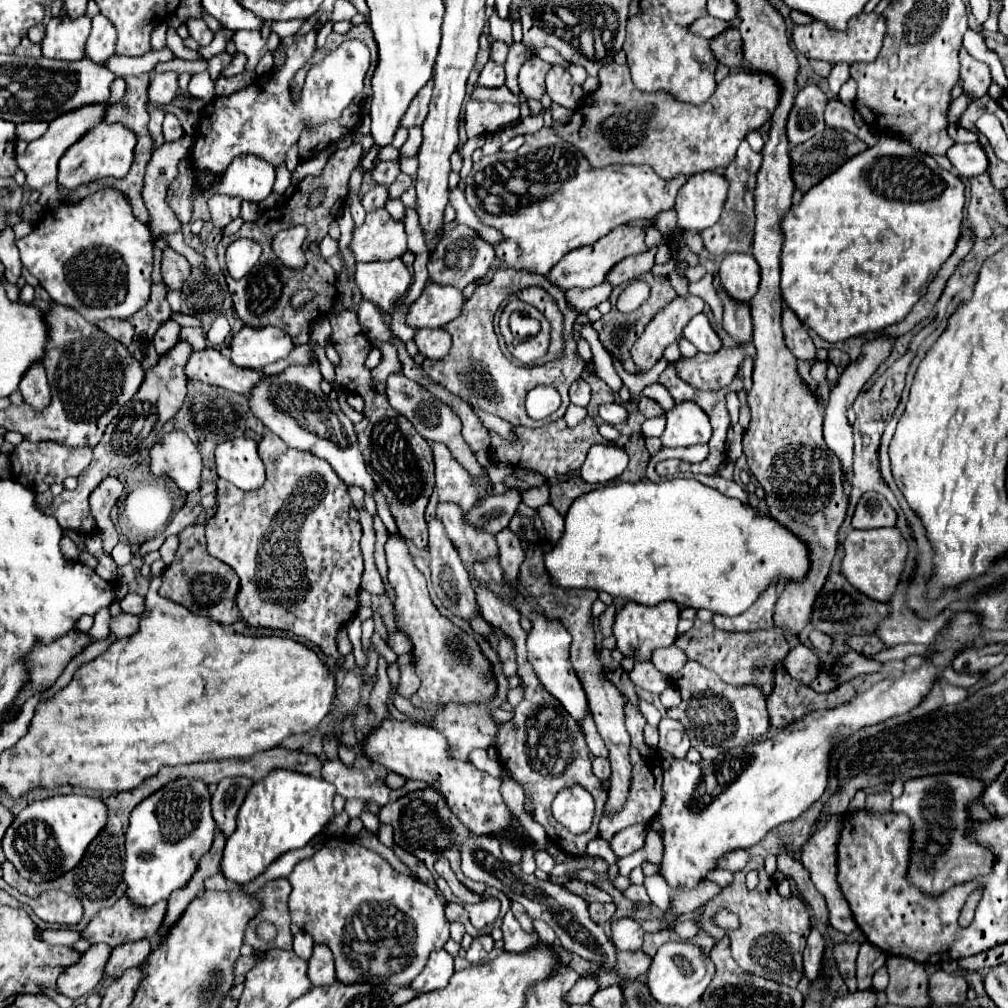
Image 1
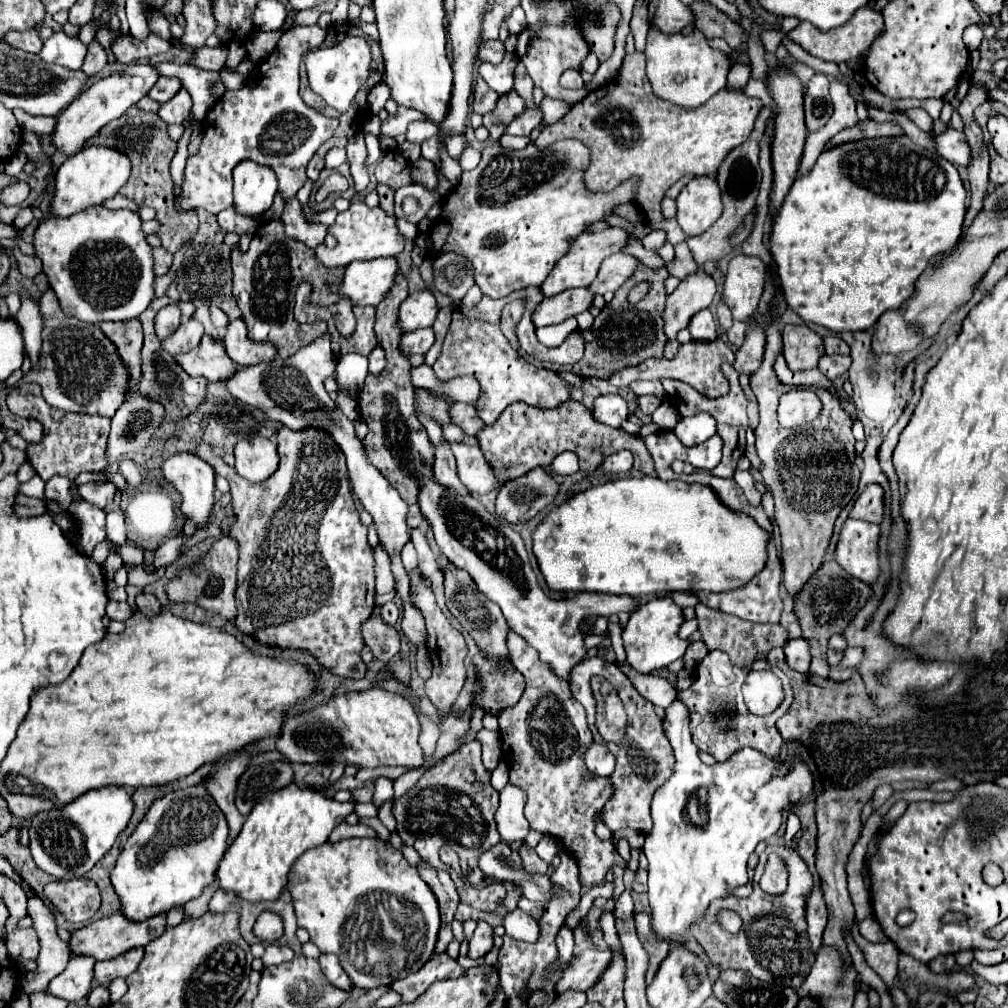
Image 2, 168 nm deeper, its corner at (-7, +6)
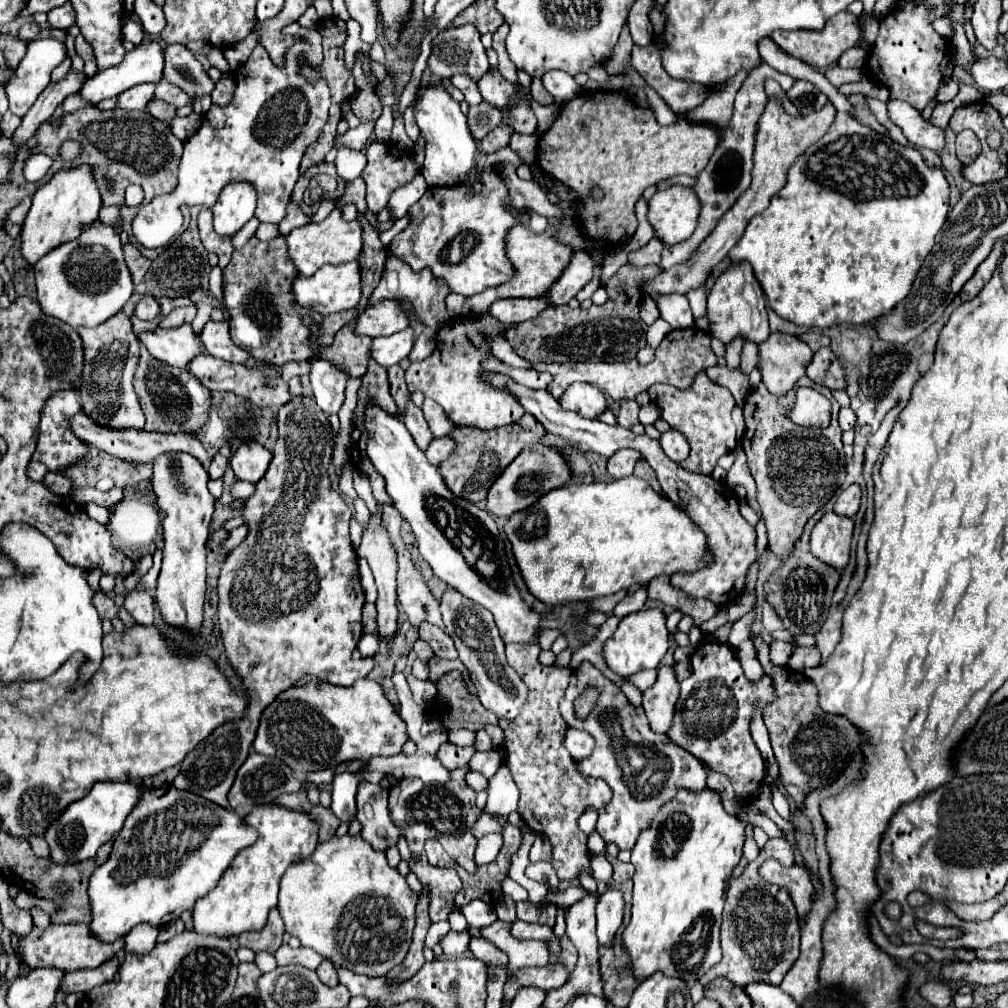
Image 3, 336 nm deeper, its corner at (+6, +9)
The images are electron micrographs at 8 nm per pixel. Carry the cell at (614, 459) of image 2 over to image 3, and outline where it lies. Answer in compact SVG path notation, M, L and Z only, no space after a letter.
M619 450L615 456L609 458L607 462L607 472L613 476L613 478L627 478L633 474L635 470L635 464L643 458L643 454L639 454L637 450Z

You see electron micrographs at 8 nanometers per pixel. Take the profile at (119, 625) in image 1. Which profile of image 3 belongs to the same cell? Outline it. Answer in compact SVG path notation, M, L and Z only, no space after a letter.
M97 592L93 596L93 606L97 606L97 612L99 612L99 618L101 620L111 620L113 616L117 616L117 606L113 602L113 598Z

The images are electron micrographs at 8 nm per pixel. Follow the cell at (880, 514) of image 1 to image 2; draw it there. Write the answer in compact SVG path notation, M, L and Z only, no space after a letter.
M868 485L856 499L856 503L850 511L850 517L862 519L868 523L882 523L882 519L884 519L884 489L880 485Z

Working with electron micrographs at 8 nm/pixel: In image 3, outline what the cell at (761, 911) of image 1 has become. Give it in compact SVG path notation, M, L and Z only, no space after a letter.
M785 838L769 840L759 856L747 864L739 878L731 880L727 890L727 902L723 910L721 926L721 950L723 960L711 968L699 982L707 986L715 978L723 976L737 986L747 986L749 982L781 984L783 976L789 972L799 956L799 916L795 904L785 888L777 884L763 884L759 878L759 866L763 860L775 858L781 864L793 864L793 846Z

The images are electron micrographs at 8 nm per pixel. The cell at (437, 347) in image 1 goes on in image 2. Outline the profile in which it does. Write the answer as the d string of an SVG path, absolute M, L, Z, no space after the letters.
M416 329L412 333L404 333L402 341L400 341L400 349L404 355L412 355L412 353L426 353L436 341L436 333L434 329Z

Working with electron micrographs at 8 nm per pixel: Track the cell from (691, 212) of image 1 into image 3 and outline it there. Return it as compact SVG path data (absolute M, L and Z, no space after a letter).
M673 186L657 192L647 206L647 220L663 244L687 240L699 218L699 200L691 188Z

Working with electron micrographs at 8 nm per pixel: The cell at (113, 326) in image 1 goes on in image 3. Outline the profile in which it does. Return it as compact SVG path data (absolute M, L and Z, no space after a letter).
M119 312L95 328L79 328L77 332L83 338L85 354L83 378L79 386L83 414L91 416L95 424L113 430L141 430L145 424L145 416L133 390L133 374L139 362L139 340L131 328L129 316L125 312Z

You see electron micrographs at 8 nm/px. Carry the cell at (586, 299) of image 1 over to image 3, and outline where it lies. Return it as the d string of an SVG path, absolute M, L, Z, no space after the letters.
M507 298L493 302L489 308L489 314L497 318L501 324L513 326L525 320L535 318L539 312L547 308L547 302L543 298Z

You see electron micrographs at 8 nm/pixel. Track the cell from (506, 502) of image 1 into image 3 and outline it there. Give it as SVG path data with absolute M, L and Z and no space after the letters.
M529 444L521 450L521 454L515 458L515 462L511 462L507 466L507 470L495 480L495 486L491 486L491 490L489 490L485 508L493 516L509 518L511 514L525 510L533 502L537 502L549 490L555 490L555 488L567 484L569 478L571 478L571 468L569 468L565 456L555 446Z

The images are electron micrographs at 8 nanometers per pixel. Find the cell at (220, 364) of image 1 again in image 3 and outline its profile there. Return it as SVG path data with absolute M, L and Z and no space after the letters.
M189 324L175 328L155 328L151 332L139 332L137 338L149 354L169 366L187 368L187 364L201 352L205 352L199 344L199 336L191 330Z

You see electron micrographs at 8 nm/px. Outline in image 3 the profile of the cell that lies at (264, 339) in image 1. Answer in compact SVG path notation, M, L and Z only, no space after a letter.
M209 320L205 324L205 328L201 330L199 338L203 342L205 352L215 356L215 358L221 358L227 362L245 362L251 358L245 350L241 350L239 346L233 344L225 320L223 322L211 322Z

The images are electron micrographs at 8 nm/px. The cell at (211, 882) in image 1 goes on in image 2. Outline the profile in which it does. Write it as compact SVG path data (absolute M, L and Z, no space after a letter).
M214 881L214 885L210 885L208 889L204 889L204 893L200 897L188 901L188 905L184 905L186 917L200 917L204 911L208 911L208 901L212 899L214 891L216 891L216 881Z

